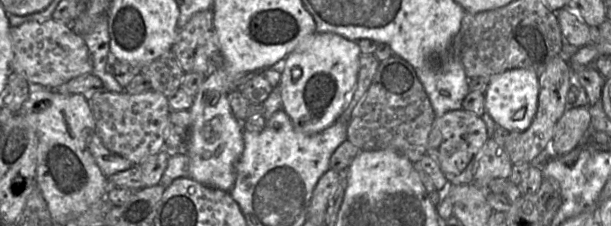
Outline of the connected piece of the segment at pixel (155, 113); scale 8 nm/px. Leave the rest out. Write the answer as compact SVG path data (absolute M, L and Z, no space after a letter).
M123 89L123 92L120 93L105 90L94 95L89 100L89 104L95 119L95 133L100 137L102 144L109 151L128 159L133 165L139 165L147 157L164 149L171 110L168 98L163 94L154 92L153 90L140 94L129 94L126 92L126 89Z

